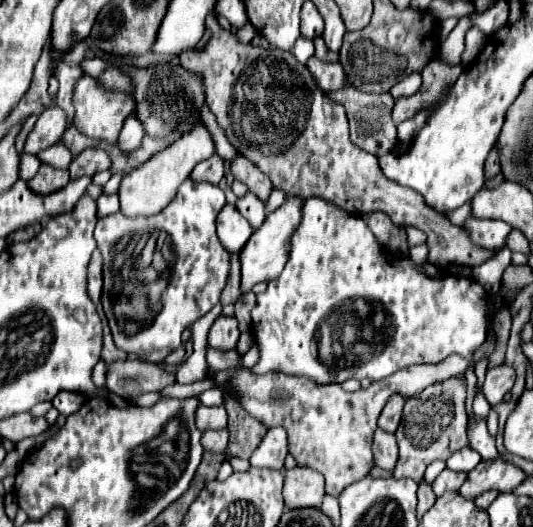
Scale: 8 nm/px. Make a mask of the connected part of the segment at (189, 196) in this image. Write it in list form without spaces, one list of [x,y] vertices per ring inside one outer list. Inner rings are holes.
[[[187,179],[173,201],[157,215],[151,217],[127,217],[121,213],[105,215],[97,221],[95,241],[97,249],[103,255],[103,293],[101,305],[109,321],[113,341],[125,353],[135,353],[145,361],[161,363],[171,351],[173,345],[181,345],[181,333],[201,319],[221,297],[223,287],[227,285],[231,269],[231,253],[219,243],[215,233],[215,219],[225,205],[225,195],[217,185],[195,183]],[[143,235],[171,235],[171,249],[175,253],[173,279],[165,287],[165,295],[159,299],[159,307],[145,307],[143,317],[139,319],[137,311],[129,307],[129,299],[121,299],[119,307],[115,301],[115,281],[127,279],[127,269],[119,269],[117,251],[127,247],[129,241]]]

